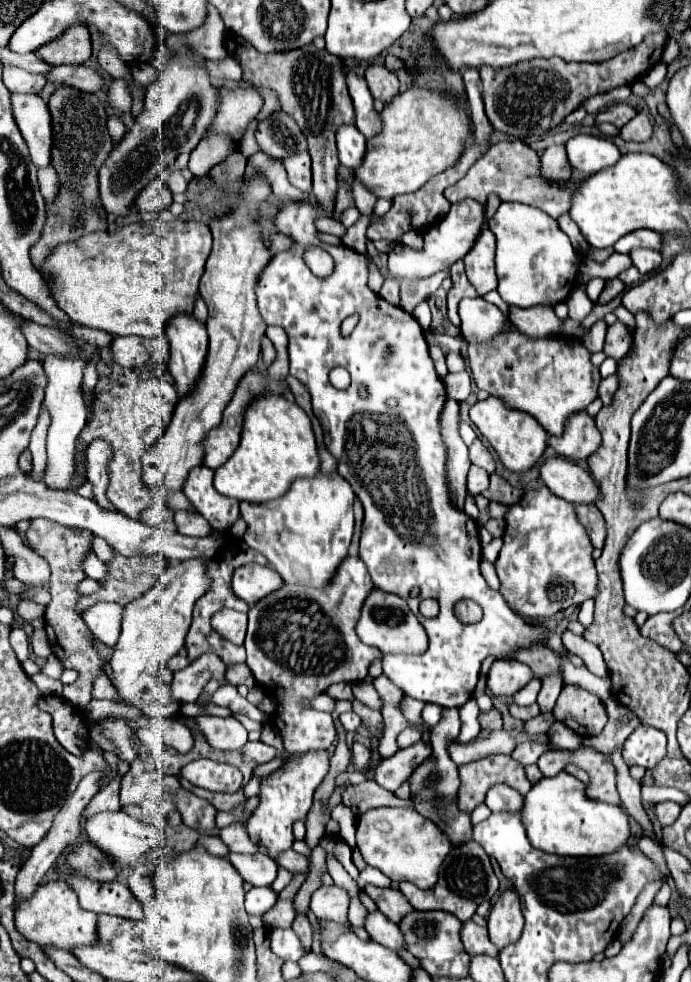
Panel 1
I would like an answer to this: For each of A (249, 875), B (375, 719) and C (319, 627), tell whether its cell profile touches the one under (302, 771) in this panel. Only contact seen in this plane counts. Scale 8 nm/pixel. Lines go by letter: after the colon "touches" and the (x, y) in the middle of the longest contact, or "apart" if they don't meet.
A: touches (268, 855)
B: apart
C: touches (308, 750)

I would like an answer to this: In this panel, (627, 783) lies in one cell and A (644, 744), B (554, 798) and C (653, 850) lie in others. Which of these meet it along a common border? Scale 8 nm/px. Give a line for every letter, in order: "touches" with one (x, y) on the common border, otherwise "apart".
A: touches (623, 757)
B: touches (624, 808)
C: touches (649, 838)

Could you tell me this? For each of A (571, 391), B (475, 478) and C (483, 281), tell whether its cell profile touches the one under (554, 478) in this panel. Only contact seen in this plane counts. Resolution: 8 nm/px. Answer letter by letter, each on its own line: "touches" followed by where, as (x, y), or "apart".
A: apart
B: apart
C: apart

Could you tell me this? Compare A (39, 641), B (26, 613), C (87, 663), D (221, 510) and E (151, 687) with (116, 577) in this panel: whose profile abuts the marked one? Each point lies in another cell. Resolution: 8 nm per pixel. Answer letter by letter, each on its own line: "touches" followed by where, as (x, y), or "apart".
A: apart
B: apart
C: touches (77, 606)
D: apart
E: touches (150, 588)

